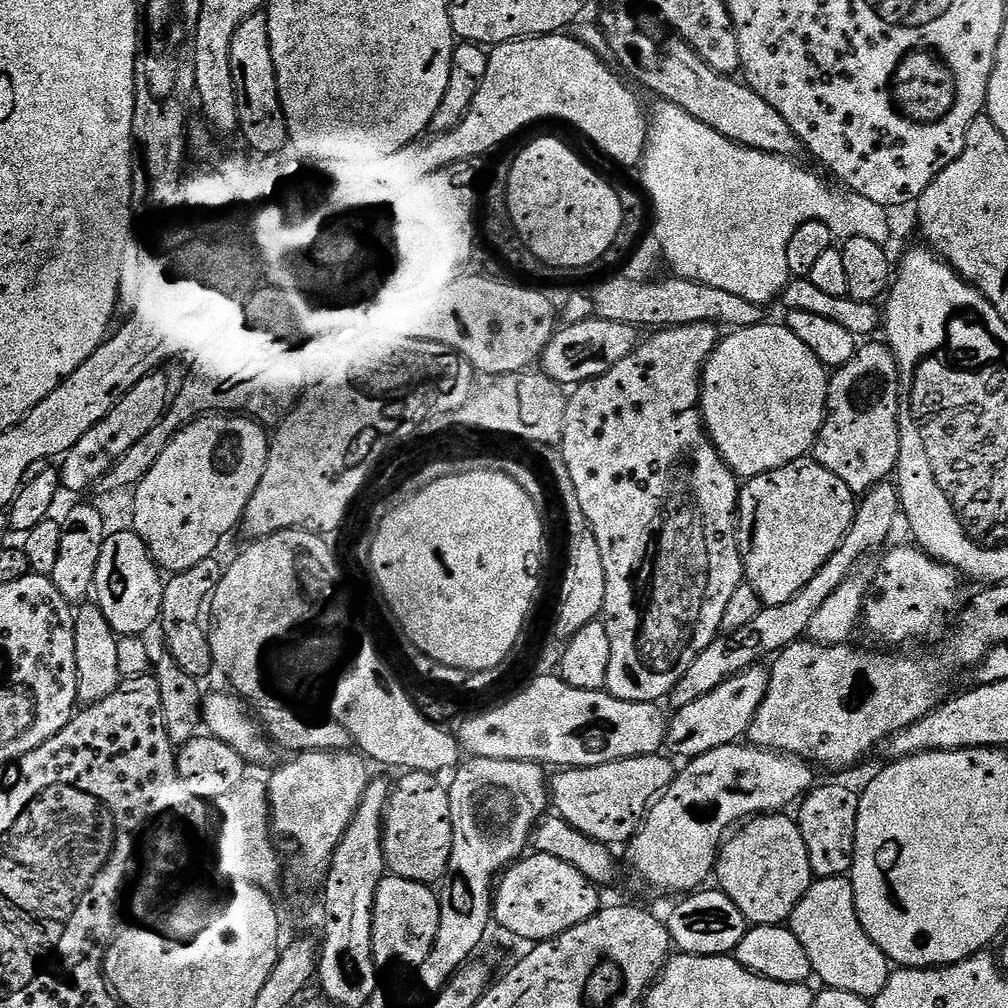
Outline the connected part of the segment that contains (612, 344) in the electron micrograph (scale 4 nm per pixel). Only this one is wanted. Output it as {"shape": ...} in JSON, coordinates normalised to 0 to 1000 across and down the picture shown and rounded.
{"shape":[[[594,315],[578,317],[557,324],[549,332],[548,338],[540,345],[538,368],[558,383],[570,383],[601,371],[605,363],[613,363],[621,351],[628,349],[632,340],[633,329],[626,321]]]}

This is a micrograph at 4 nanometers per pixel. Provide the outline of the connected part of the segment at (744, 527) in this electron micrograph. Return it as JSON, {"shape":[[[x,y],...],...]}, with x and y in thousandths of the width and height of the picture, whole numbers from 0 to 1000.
{"shape":[[[808,454],[789,456],[772,466],[764,466],[755,472],[737,477],[732,501],[732,535],[734,553],[738,559],[739,576],[752,589],[755,600],[767,603],[776,597],[784,597],[792,585],[796,585],[819,562],[819,558],[839,534],[845,516],[849,513],[850,493],[819,462]]]}

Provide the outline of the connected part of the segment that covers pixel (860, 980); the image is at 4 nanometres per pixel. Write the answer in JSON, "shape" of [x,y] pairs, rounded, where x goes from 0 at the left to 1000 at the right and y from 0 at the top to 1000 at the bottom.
{"shape":[[[840,868],[807,872],[786,905],[784,920],[792,935],[796,935],[800,950],[804,950],[807,969],[811,973],[813,971],[817,980],[839,982],[839,986],[853,988],[862,994],[875,986],[875,978],[879,978],[883,967],[883,953],[879,945],[867,938],[859,923],[855,923],[845,874]]]}

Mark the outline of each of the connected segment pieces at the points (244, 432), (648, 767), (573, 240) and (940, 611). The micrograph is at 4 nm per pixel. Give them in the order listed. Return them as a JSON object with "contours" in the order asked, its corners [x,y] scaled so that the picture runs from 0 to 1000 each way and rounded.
{"contours":[[[[207,411],[192,416],[173,431],[157,458],[153,458],[149,470],[140,474],[133,485],[135,493],[131,496],[129,524],[141,534],[156,563],[174,569],[215,551],[214,543],[221,538],[222,531],[239,517],[244,498],[252,486],[256,486],[260,466],[264,466],[268,433],[257,424],[261,425],[242,411]]],[[[659,748],[556,764],[546,774],[546,798],[565,819],[577,823],[577,827],[604,839],[619,839],[631,828],[645,799],[664,782],[672,765],[672,759],[667,759]]],[[[548,135],[528,139],[507,160],[504,203],[510,224],[527,250],[549,267],[586,267],[617,224],[615,191],[606,187],[573,152]]],[[[901,540],[880,545],[882,548],[878,550],[865,579],[863,575],[857,593],[856,622],[861,622],[862,629],[874,635],[877,641],[901,641],[897,639],[923,630],[936,617],[939,607],[947,608],[953,602],[952,568],[922,552],[916,544]]]]}

